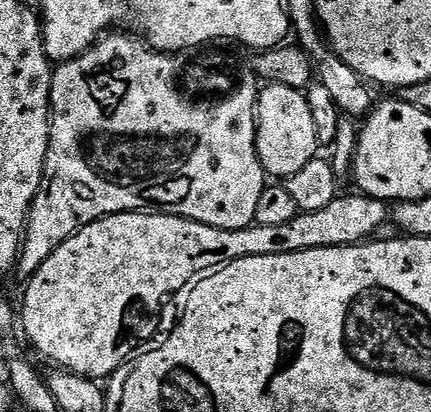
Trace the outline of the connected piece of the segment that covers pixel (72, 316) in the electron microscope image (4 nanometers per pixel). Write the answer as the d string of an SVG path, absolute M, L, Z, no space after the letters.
M351 192L345 196L337 196L326 208L321 208L318 212L296 213L294 220L290 224L255 224L242 228L241 230L219 230L213 226L207 226L201 222L195 222L189 218L179 218L173 214L162 214L159 212L133 212L130 214L107 214L104 218L98 218L95 222L86 224L76 234L71 234L56 251L50 255L44 263L36 269L36 273L27 279L28 287L24 290L24 314L22 310L22 334L32 341L32 346L48 362L53 362L53 367L70 370L73 374L82 374L85 378L93 380L107 380L112 377L112 373L133 357L145 344L156 334L156 329L160 326L160 305L164 298L171 294L176 294L180 289L183 291L197 276L207 276L213 270L218 270L225 266L227 262L233 262L239 258L249 258L250 256L282 256L283 254L293 254L303 250L313 250L314 248L330 248L331 246L355 246L365 240L371 239L372 234L380 225L387 223L390 218L390 210L381 199L369 198L368 195L359 192Z

